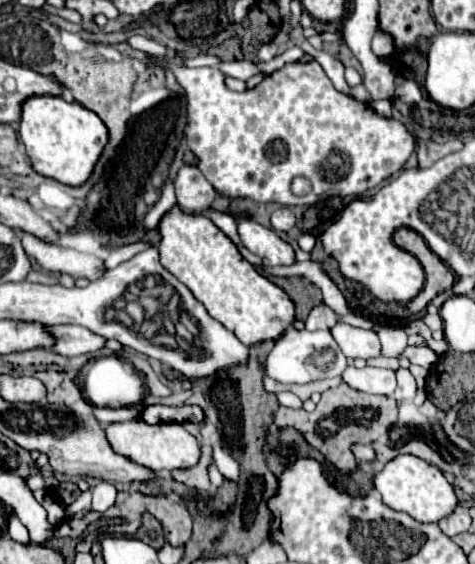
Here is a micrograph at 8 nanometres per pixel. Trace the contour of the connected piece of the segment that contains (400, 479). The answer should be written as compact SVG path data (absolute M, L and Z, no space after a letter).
M410 454L398 456L392 462L388 462L384 466L384 470L376 474L374 488L382 494L382 500L386 506L390 506L392 510L398 510L398 512L406 512L414 520L426 522L426 524L440 522L442 518L450 516L458 506L454 486L444 478L444 474L436 466L424 462L416 456L410 456Z

